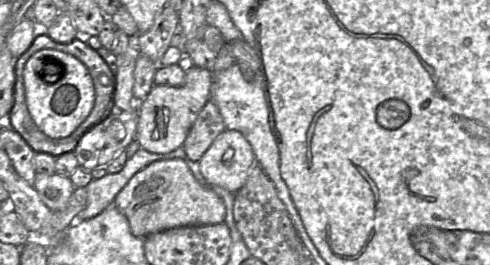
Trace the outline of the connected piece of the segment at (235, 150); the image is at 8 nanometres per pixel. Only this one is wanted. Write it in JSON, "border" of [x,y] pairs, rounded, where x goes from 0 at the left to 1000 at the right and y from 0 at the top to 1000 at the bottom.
{"border":[[[459,487],[406,604],[418,679],[482,732],[522,619],[510,540],[486,494]]]}

